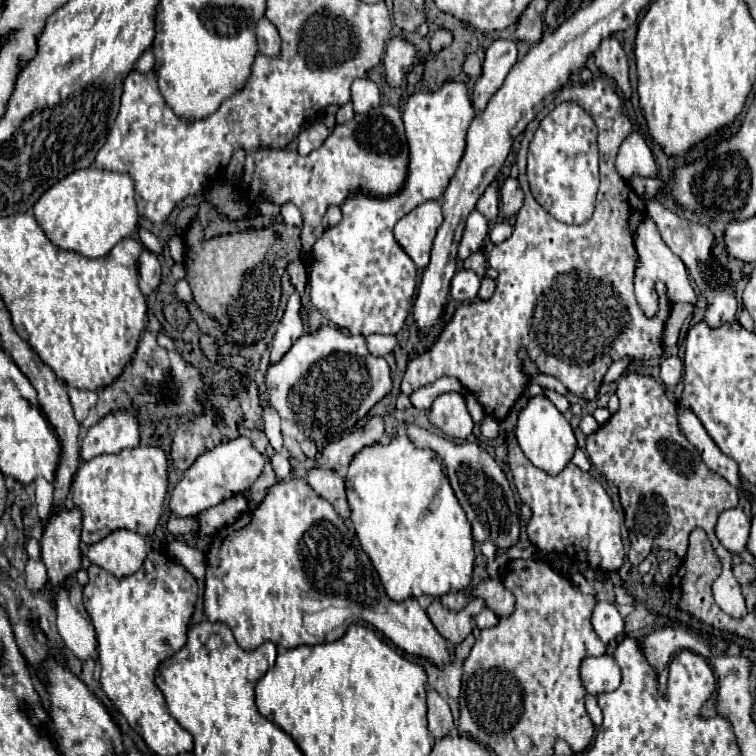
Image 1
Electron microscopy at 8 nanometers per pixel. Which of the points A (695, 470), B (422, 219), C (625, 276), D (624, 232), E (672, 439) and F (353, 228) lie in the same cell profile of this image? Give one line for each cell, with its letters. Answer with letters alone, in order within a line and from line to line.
A E
B
C D
F

